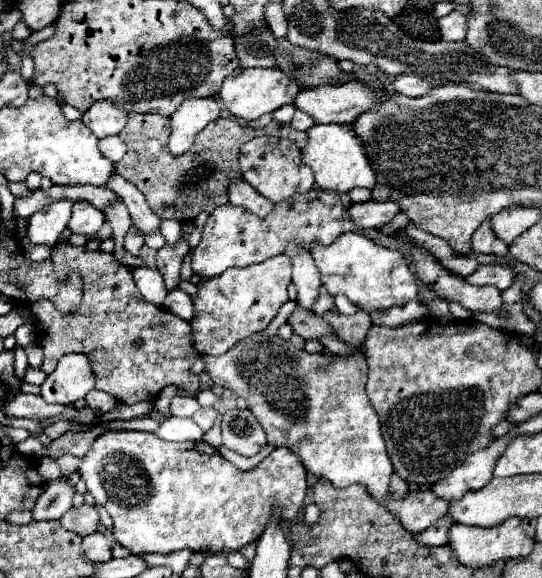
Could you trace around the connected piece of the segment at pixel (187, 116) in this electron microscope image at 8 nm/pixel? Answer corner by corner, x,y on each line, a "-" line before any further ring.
212,97
186,99
170,117
172,133
168,147
174,155
184,155
190,151
194,137
214,119
220,117
220,105

